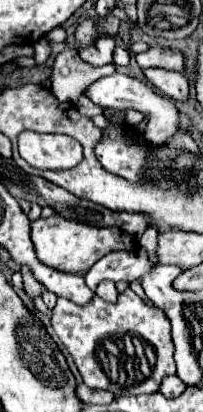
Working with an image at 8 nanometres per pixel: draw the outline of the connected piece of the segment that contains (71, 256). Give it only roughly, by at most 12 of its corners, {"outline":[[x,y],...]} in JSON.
{"outline":[[60,215],[34,221],[44,265],[86,273],[106,253],[134,251],[118,227],[92,227]]}

